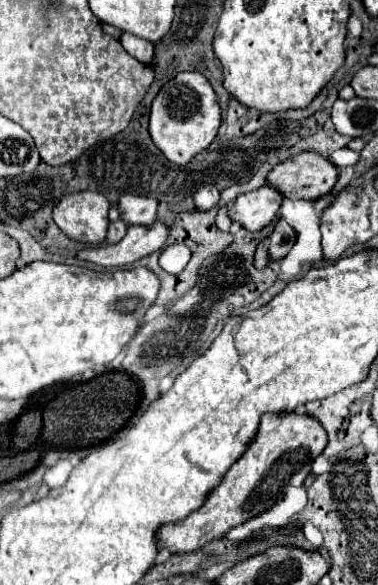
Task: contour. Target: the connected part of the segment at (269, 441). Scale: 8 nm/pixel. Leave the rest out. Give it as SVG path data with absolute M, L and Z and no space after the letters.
M264 415L260 419L256 439L248 443L244 455L240 455L240 459L228 469L228 475L224 475L220 487L216 487L216 491L208 495L202 507L192 511L192 515L188 515L186 519L180 519L176 523L164 523L164 527L160 527L160 551L166 549L172 555L198 551L202 545L226 537L232 527L238 527L246 519L268 511L278 501L282 501L282 493L290 485L302 485L302 481L310 473L312 461L324 451L326 443L326 431L310 415Z

